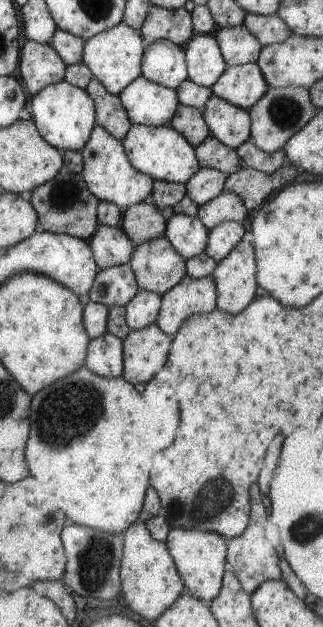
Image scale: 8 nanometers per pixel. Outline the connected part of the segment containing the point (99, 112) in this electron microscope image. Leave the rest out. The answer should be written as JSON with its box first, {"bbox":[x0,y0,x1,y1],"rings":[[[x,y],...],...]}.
{"bbox":[85,78,132,141],"rings":[[[94,78],[86,85],[85,89],[93,97],[96,105],[97,124],[107,129],[119,141],[124,139],[132,127],[120,96],[111,94],[101,81]]]}

